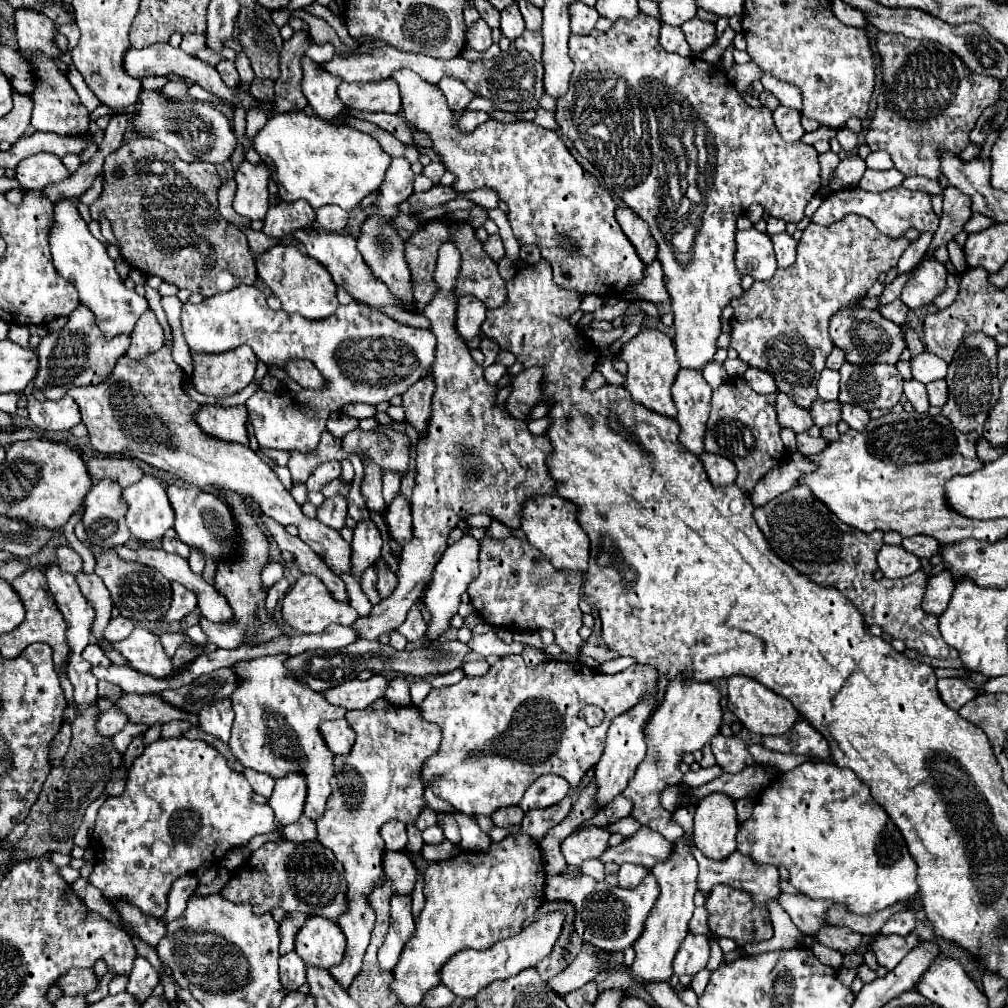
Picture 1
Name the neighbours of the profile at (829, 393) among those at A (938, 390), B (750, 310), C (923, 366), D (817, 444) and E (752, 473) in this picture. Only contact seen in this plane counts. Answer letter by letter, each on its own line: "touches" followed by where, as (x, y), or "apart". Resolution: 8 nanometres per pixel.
A: apart
B: touches (817, 382)
C: apart
D: apart
E: apart

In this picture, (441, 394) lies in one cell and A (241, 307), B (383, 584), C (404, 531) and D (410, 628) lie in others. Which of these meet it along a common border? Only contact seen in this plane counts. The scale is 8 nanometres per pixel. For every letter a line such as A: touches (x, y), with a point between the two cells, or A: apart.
A: touches (434, 347)
B: touches (395, 587)
C: touches (412, 522)
D: touches (406, 614)

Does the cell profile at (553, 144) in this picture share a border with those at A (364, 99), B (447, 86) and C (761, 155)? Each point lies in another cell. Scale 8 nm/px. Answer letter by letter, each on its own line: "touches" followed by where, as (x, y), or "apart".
A: touches (399, 92)
B: touches (445, 97)
C: touches (561, 136)

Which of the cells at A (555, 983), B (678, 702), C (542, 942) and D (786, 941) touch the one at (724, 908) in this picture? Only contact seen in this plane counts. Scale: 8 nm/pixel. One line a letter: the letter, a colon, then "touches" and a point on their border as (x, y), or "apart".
A: apart
B: apart
C: apart
D: touches (772, 928)

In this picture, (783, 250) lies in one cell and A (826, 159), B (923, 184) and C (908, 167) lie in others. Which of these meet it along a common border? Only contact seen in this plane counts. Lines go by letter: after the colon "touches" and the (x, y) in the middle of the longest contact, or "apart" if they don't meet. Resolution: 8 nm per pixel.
A: apart
B: apart
C: apart

